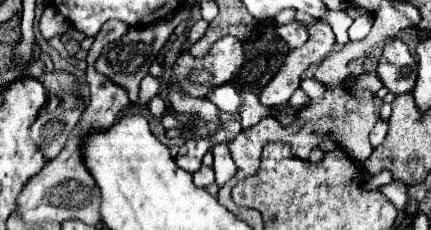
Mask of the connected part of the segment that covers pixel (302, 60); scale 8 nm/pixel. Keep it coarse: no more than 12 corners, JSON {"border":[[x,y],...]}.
{"border":[[326,23],[306,27],[310,39],[288,51],[260,95],[262,105],[288,103],[302,73],[334,49]]}

